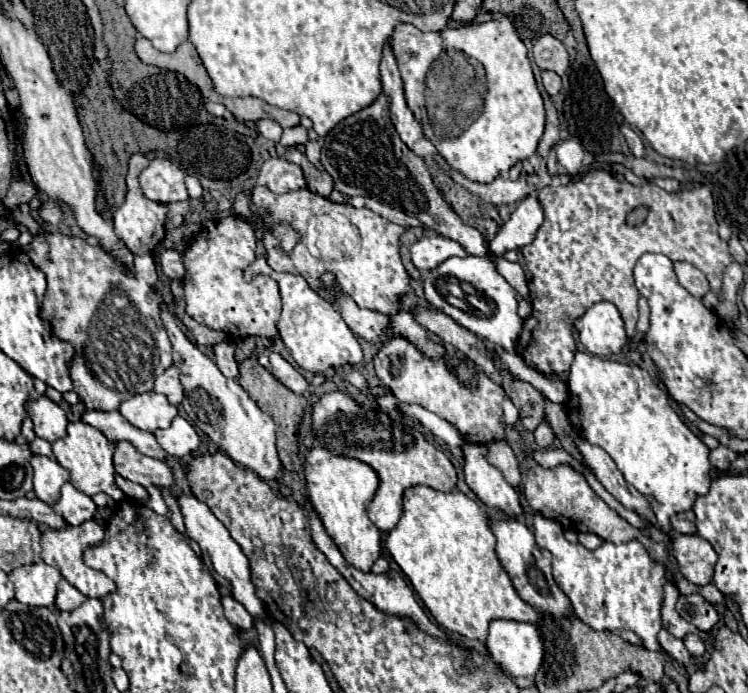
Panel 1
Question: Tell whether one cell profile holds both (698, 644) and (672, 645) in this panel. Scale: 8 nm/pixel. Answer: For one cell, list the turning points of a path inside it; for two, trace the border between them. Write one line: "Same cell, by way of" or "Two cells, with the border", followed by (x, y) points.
Two cells, with the border (683, 639), (684, 645), (686, 646), (686, 649), (690, 652), (692, 659)

